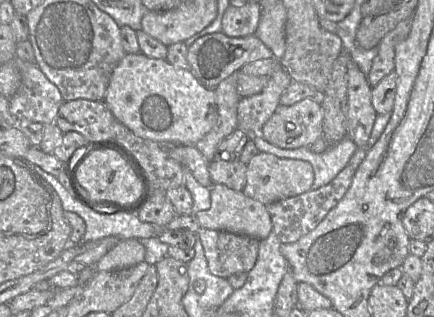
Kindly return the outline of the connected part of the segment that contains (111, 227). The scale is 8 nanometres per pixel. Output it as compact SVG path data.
M39 166L31 168L55 189L64 211L74 212L84 220L86 229L82 242L92 242L110 236L121 239L159 237L161 228L164 228L140 221L137 214L97 213L78 202L60 183L58 177L47 173Z

